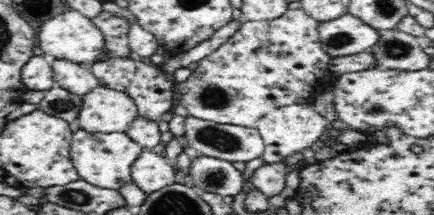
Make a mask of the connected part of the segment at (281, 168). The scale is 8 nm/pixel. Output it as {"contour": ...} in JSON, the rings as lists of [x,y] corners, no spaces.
{"contour":[[[305,159],[293,162],[293,164],[289,164],[285,160],[281,162],[265,162],[261,167],[253,171],[247,181],[251,183],[253,188],[268,197],[275,196],[275,194],[279,194],[284,189],[287,174],[293,170],[301,170],[307,164],[309,162]]]}

